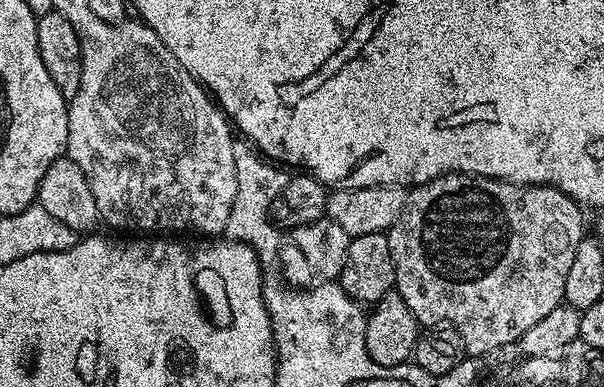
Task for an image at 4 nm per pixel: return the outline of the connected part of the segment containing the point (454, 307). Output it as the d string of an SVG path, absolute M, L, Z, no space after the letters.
M445 173L422 185L412 186L406 192L403 211L399 219L388 229L391 243L391 263L395 267L393 280L395 291L403 295L403 303L411 307L418 326L448 327L454 329L463 339L463 347L470 357L493 355L496 349L504 345L520 342L522 335L531 331L535 323L541 322L549 312L555 311L565 300L567 274L571 268L571 259L575 259L575 247L579 247L581 238L586 236L585 217L582 206L572 201L566 193L552 189L550 185L516 185L510 181L500 181L494 177L475 177L468 173Z

